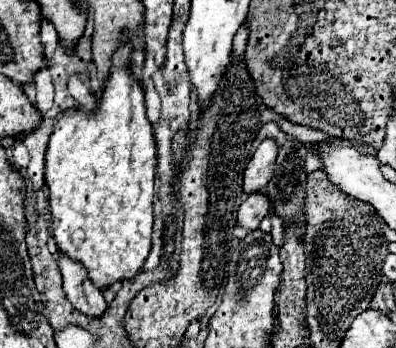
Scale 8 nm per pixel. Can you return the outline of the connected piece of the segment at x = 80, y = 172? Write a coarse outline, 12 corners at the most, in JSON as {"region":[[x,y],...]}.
{"region":[[114,53],[44,181],[58,251],[106,289],[152,249],[156,145]]}

